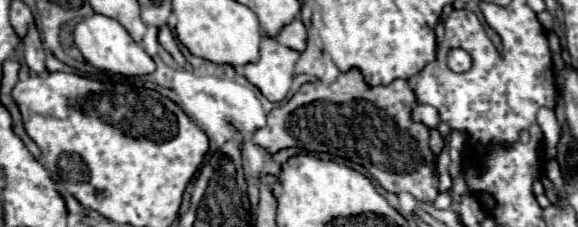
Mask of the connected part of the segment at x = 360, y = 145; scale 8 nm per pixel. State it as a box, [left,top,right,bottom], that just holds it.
[252,69,438,203]

